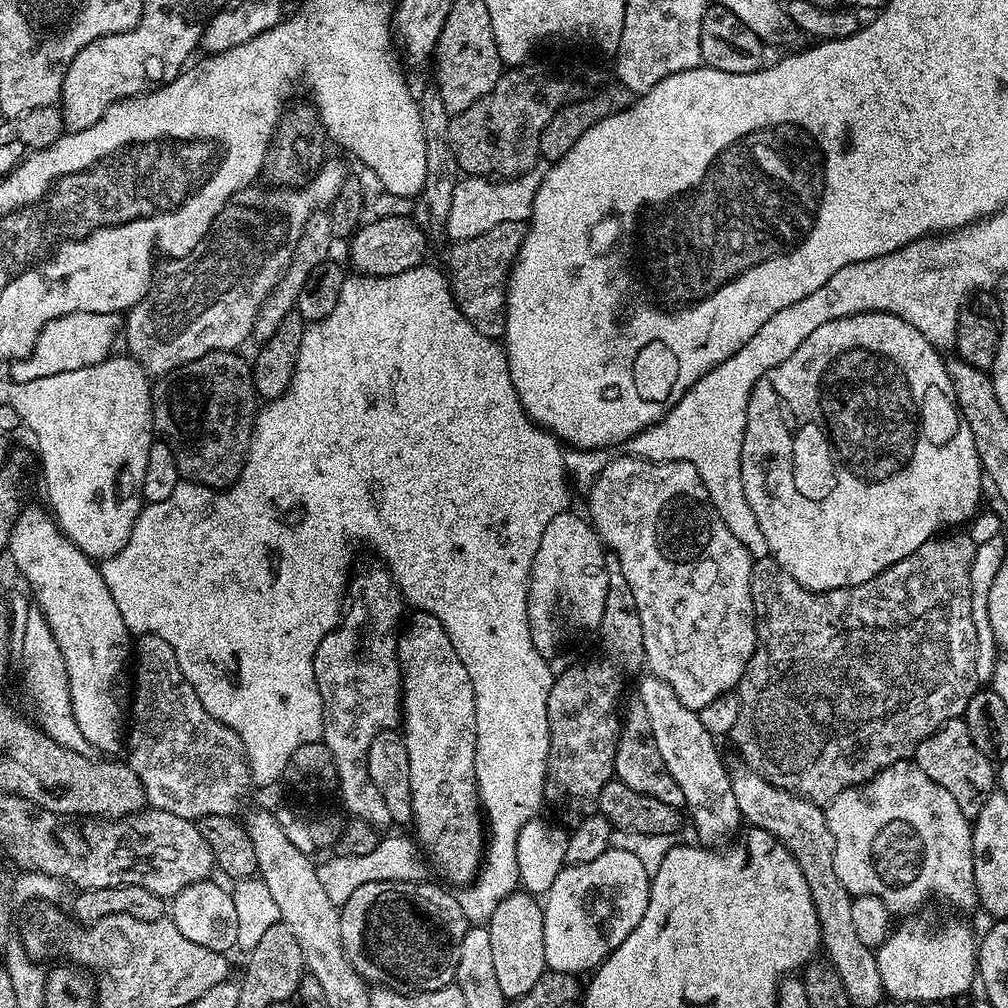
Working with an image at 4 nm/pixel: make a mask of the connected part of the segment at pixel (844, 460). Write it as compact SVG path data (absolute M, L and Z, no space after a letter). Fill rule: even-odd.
M859 312L846 318L822 322L786 362L774 366L752 387L750 402L746 410L746 434L742 442L742 490L758 526L762 526L762 535L766 537L768 554L772 559L811 592L829 592L839 588L853 588L862 582L870 582L882 570L902 562L922 542L933 536L952 530L955 524L967 525L976 515L980 504L980 480L982 469L978 450L974 446L974 434L960 413L956 398L952 394L952 383L948 377L948 365L945 357L910 322L885 312Z

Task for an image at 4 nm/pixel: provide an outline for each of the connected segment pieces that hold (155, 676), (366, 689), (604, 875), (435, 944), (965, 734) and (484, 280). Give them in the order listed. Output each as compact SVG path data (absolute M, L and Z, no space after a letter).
M141 635L134 644L134 664L136 660L136 697L130 704L130 727L126 732L126 762L138 774L144 787L144 799L151 807L178 814L199 822L210 814L236 816L239 813L240 799L248 792L250 773L248 757L234 730L218 718L214 718L198 702L194 686L184 680L178 666L176 651L160 636Z
M379 567L364 568L349 579L340 623L322 638L314 654L314 678L320 695L322 741L333 756L338 793L347 815L362 818L362 822L370 822L378 830L388 830L393 827L390 809L378 786L370 782L368 751L380 732L393 731L402 720L396 638L406 601L392 573L387 567Z
M610 846L592 862L565 866L543 897L546 962L553 972L591 973L642 922L652 882L641 862L619 846Z
M366 882L366 886L358 886L358 890L354 890L354 894L350 894L350 898L346 898L346 902L339 905L340 925L342 926L342 946L346 958L354 966L354 970L363 980L367 980L369 985L379 986L381 988L392 988L395 992L411 994L413 992L429 992L430 990L438 990L445 988L447 984L453 983L456 978L456 967L458 966L458 954L460 953L460 943L462 938L468 933L470 922L462 914L460 901L455 895L452 896L446 892L439 883L424 884L425 882Z
M963 718L948 720L937 732L927 736L916 748L914 762L924 771L926 778L934 778L942 790L954 797L958 810L969 818L976 817L978 810L982 810L982 802L986 802L998 784L998 772L993 761L974 746L974 738L970 738L970 730Z
M522 221L500 222L484 234L469 240L458 240L448 252L448 287L458 310L486 338L499 341L506 326L506 304L508 302L508 273L516 260L524 241L526 224Z

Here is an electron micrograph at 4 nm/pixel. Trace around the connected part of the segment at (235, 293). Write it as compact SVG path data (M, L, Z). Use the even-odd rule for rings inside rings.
M325 159L324 165L300 188L274 188L249 186L235 192L228 205L214 218L210 230L190 254L180 260L169 259L164 276L153 279L148 293L127 313L122 328L123 339L128 339L127 355L148 371L149 377L159 378L194 358L211 352L231 352L251 337L254 318L262 302L274 290L292 260L294 250L306 230L306 222L313 212L327 209L346 179L344 164L340 160Z

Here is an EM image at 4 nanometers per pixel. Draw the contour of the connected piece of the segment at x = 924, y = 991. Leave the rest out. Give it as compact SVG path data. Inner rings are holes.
M904 918L888 933L886 942L875 949L878 962L878 974L882 974L882 986L885 997L892 1000L952 1000L955 996L964 996L978 980L976 953L978 951L977 933L972 933L960 920L944 920L941 924L931 924L928 920Z

